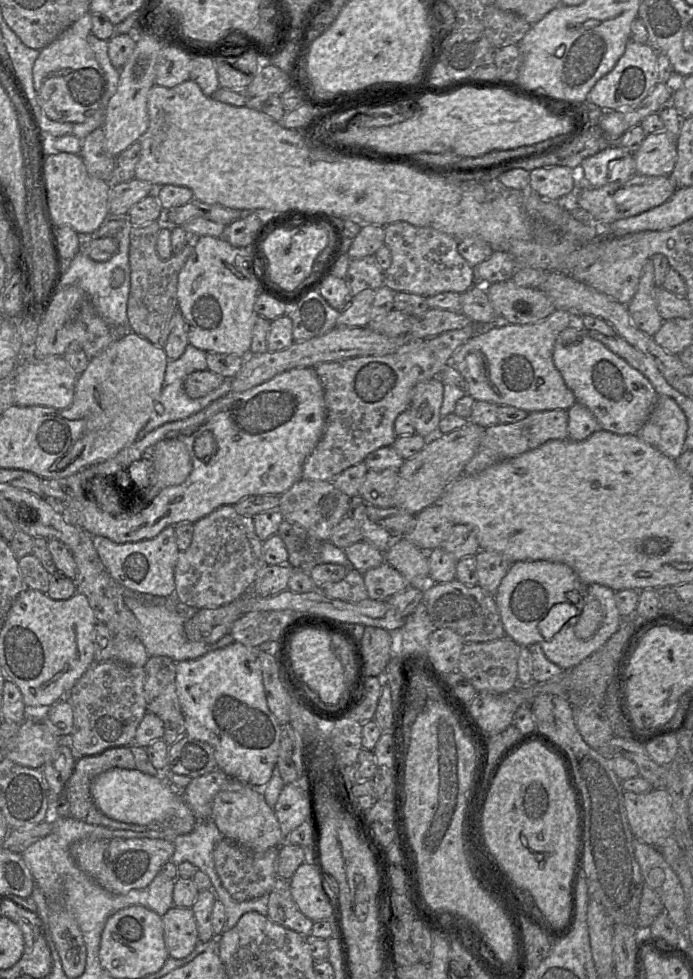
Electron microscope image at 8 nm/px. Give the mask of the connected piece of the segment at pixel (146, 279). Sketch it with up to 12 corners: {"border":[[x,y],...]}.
{"border":[[163,219],[129,233],[129,330],[164,348],[191,237],[156,251]]}

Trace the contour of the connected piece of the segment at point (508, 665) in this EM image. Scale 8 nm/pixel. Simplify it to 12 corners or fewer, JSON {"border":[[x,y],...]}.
{"border":[[508,636],[465,643],[457,671],[478,692],[507,693],[521,646]]}

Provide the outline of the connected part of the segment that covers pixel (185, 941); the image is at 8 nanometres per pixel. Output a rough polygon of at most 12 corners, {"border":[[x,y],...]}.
{"border":[[172,906],[163,916],[169,957],[200,942],[193,911]]}

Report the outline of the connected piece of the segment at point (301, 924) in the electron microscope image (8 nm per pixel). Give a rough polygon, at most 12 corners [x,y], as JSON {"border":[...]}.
{"border":[[276,879],[267,917],[304,937],[314,922],[295,903],[289,880]]}

